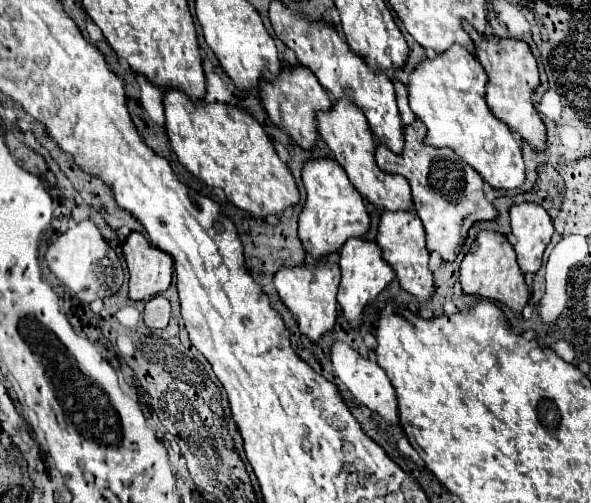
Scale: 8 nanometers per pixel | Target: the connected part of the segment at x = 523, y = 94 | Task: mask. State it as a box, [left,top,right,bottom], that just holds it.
[464,24,546,150]

